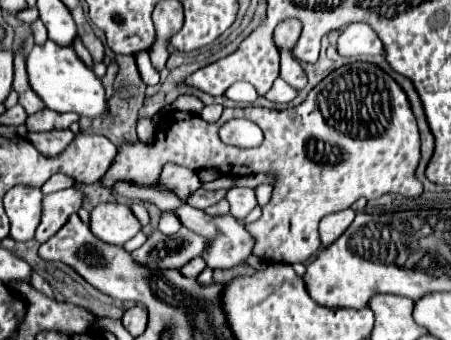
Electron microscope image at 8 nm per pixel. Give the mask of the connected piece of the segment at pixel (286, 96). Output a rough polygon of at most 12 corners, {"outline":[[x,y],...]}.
{"outline":[[276,79],[266,97],[274,103],[290,103],[298,91]]}

